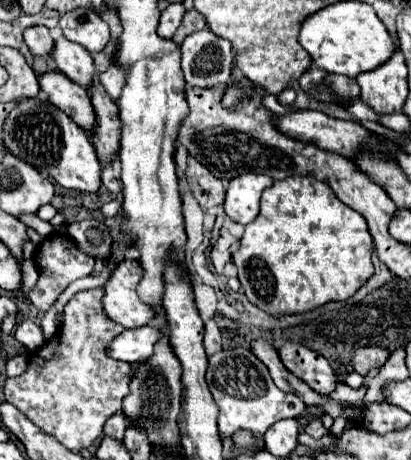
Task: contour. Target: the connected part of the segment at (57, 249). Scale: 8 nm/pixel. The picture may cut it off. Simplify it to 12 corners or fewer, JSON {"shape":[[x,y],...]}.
{"shape":[[50,233],[36,247],[38,281],[28,299],[48,311],[96,259],[68,233]]}

